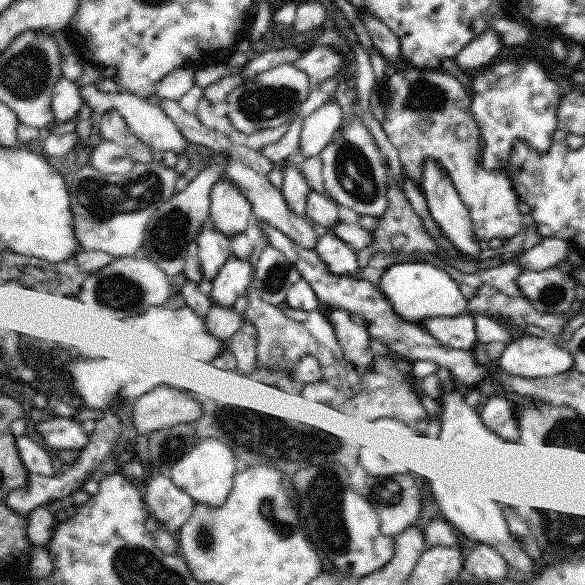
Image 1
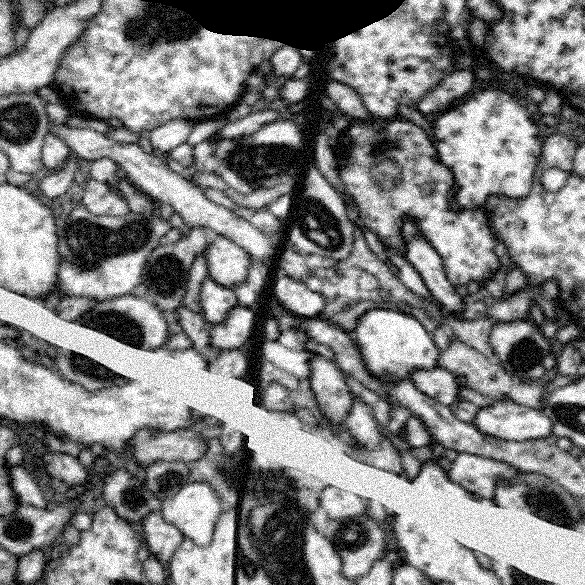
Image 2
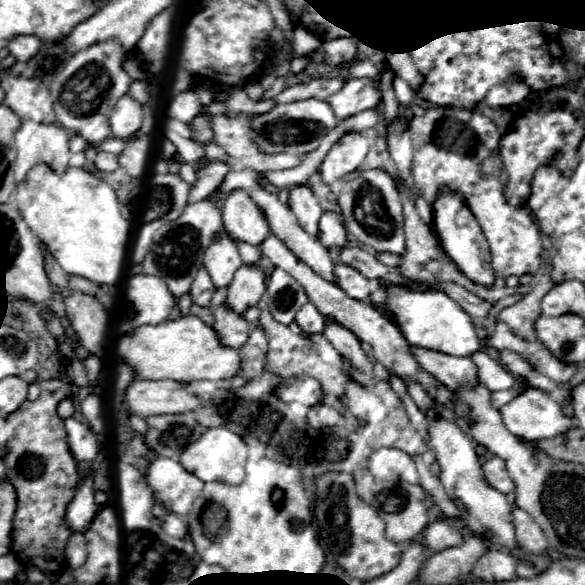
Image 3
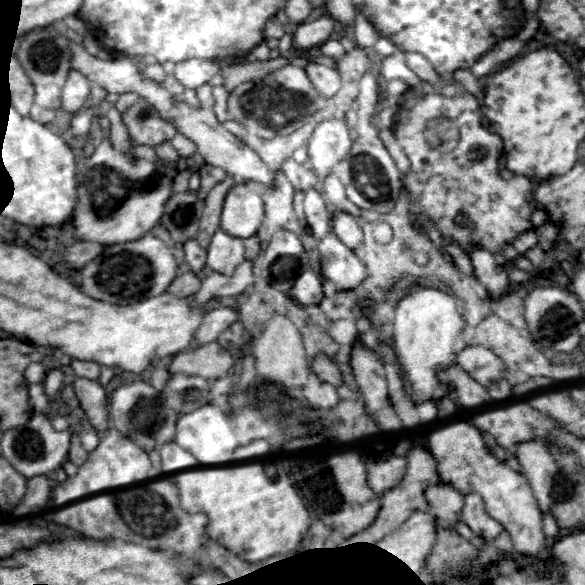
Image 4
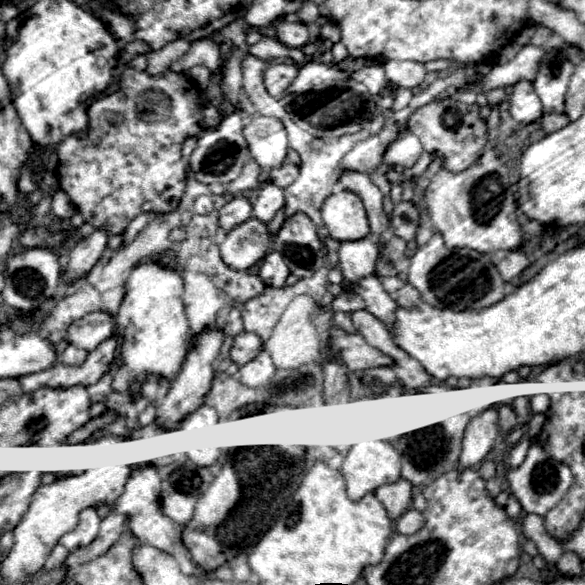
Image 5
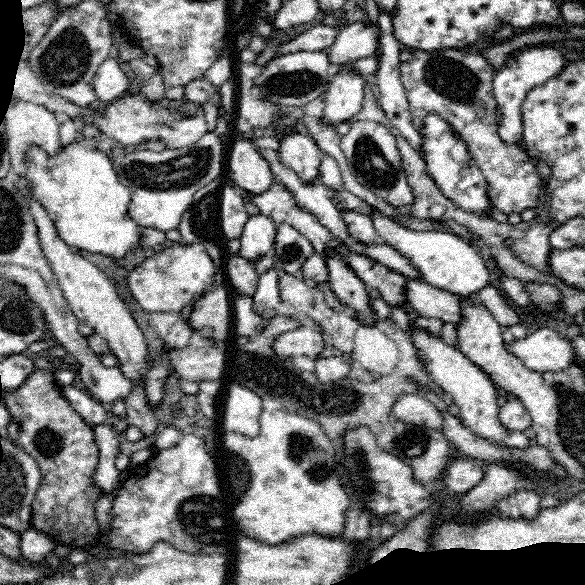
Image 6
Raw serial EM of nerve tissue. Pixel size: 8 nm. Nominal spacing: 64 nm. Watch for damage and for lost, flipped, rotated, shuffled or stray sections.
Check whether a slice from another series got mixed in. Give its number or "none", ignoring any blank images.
none

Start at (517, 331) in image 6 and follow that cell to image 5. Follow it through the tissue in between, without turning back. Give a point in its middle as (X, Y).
(72, 355)

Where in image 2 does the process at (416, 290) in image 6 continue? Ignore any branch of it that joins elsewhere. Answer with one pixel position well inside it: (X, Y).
(441, 385)

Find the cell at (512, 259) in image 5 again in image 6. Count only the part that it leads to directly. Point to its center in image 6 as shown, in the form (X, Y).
(151, 237)

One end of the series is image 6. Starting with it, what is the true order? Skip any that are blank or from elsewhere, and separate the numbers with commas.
6, 3, 1, 2, 4, 5

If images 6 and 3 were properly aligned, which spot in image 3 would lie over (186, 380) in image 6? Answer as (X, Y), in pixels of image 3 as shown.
(127, 413)

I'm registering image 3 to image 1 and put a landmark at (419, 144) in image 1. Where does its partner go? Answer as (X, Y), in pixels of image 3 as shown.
(441, 181)

